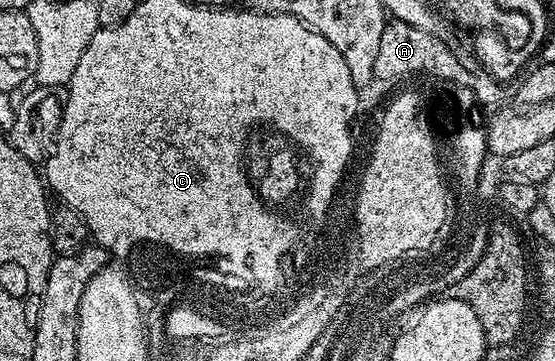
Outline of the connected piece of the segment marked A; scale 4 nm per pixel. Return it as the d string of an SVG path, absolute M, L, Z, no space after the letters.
M389 19L382 30L382 42L378 45L376 80L398 82L404 74L434 75L438 79L446 79L452 83L464 85L469 89L474 100L477 100L480 104L485 104L488 110L503 105L500 103L507 96L510 96L509 85L496 80L487 70L478 71L480 73L471 72L451 52L452 50L449 45L443 44L438 38L434 38L434 34L426 34L426 30L418 30L418 26L410 26L410 22Z

